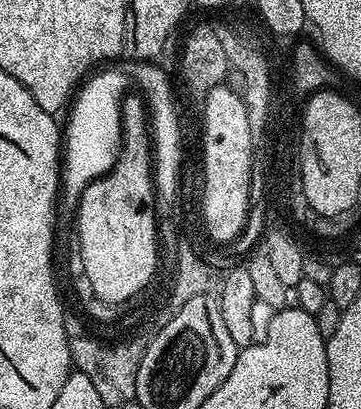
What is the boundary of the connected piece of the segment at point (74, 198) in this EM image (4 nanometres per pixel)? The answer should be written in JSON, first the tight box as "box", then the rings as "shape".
{"box":[57,67,129,218],"shape":[[[115,67],[88,76],[70,106],[67,129],[65,125],[65,156],[61,161],[61,196],[57,201],[60,218],[76,216],[85,187],[108,173],[119,157],[119,147],[123,144],[121,98],[128,92],[129,78],[118,68],[111,68]]]}

